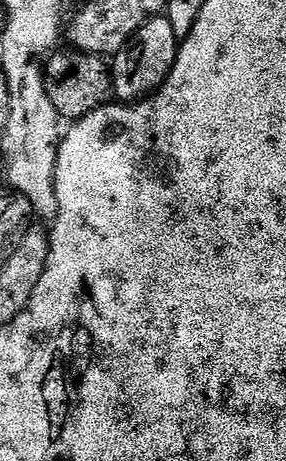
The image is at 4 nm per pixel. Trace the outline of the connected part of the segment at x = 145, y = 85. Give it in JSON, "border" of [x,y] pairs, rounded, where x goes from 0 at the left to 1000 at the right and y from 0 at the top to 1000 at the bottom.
{"border":[[[538,35],[434,102],[392,124],[395,206],[430,226],[465,226],[535,210],[587,169],[622,124],[626,87],[601,65],[601,48],[577,35]]]}

